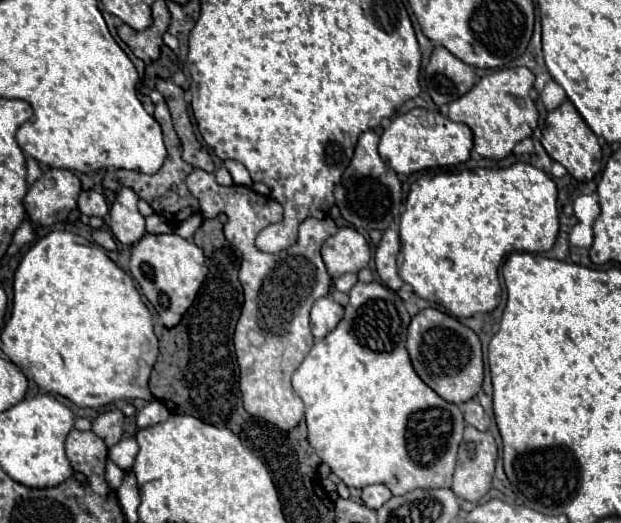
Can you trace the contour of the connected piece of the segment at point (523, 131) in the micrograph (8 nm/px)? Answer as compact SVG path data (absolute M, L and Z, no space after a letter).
M526 67L495 69L484 76L466 96L450 102L448 118L466 124L474 132L474 150L484 158L506 158L514 146L530 138L538 126L538 110L530 100L534 74Z

